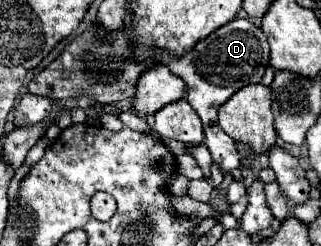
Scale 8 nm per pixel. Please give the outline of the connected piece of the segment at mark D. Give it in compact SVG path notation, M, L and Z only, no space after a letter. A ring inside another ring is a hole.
M236 18L230 24L218 28L212 36L200 40L192 52L180 58L164 56L164 52L158 52L158 62L162 62L174 74L186 80L186 102L190 102L190 106L196 110L198 118L204 124L204 144L208 146L212 160L220 164L226 172L238 168L238 152L234 140L218 126L218 108L240 88L248 84L258 84L268 68L268 58L270 48L262 28L254 26L250 20L244 18Z

